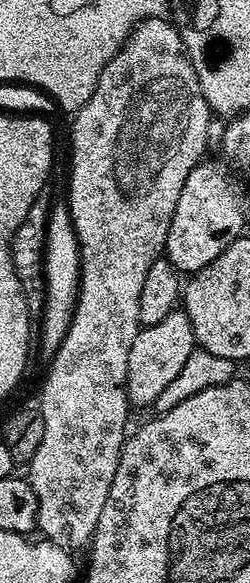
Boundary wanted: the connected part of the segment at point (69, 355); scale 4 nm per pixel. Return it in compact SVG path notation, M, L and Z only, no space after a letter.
M153 16L141 20L135 28L130 29L122 47L115 56L106 61L104 70L96 82L96 90L92 90L92 98L84 102L80 111L73 113L74 129L70 132L70 200L68 207L74 229L78 235L78 251L82 254L82 278L78 289L78 305L74 308L74 317L68 326L68 334L58 347L58 353L49 361L50 373L42 384L42 404L40 411L44 418L44 439L40 442L40 450L28 462L28 479L32 490L36 490L38 503L37 531L45 539L59 544L61 548L75 550L89 545L94 537L96 522L100 522L100 510L104 510L104 501L108 498L108 490L112 486L112 478L116 478L116 466L122 453L122 445L126 443L128 427L126 415L132 412L132 405L126 396L126 379L128 378L128 350L132 350L132 342L140 327L140 289L144 286L144 274L148 274L148 266L159 259L160 250L165 249L168 238L168 226L172 226L172 214L176 214L176 202L180 198L180 190L184 190L184 182L188 182L188 174L197 164L201 164L206 152L206 139L210 136L210 119L212 113L202 93L200 82L196 78L196 70L186 53L184 42L178 29L169 19Z

